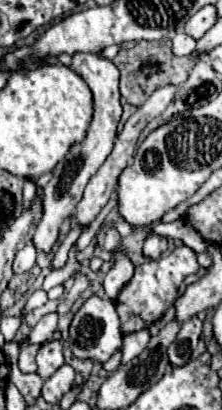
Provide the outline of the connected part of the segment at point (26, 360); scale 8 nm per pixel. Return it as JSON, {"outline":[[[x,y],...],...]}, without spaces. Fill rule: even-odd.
{"outline":[[[26,339],[20,341],[22,345],[22,351],[20,351],[20,357],[18,357],[18,367],[22,373],[36,373],[36,351],[40,345],[30,345]]]}

